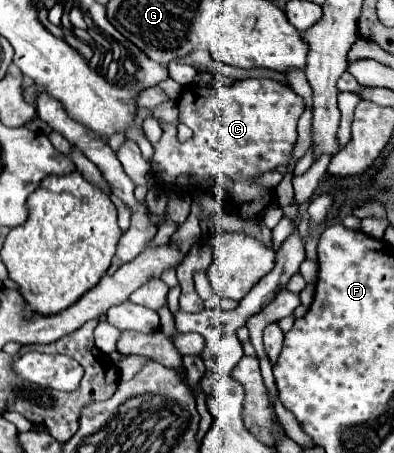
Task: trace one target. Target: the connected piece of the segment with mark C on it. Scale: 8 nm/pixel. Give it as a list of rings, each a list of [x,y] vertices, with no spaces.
[[[261,78],[261,80],[239,80],[233,86],[221,86],[220,84],[214,87],[202,87],[197,85],[195,88],[185,90],[179,96],[177,108],[179,108],[179,122],[187,124],[193,130],[193,136],[181,144],[177,140],[175,124],[161,122],[163,136],[155,144],[155,154],[153,154],[153,160],[163,170],[163,174],[159,174],[161,182],[171,186],[179,174],[195,174],[201,178],[213,176],[215,184],[217,184],[217,180],[231,178],[233,188],[229,192],[229,196],[231,196],[229,204],[241,204],[241,202],[255,200],[265,194],[265,192],[249,192],[249,178],[253,178],[259,172],[273,170],[279,164],[285,166],[289,162],[291,150],[297,140],[297,122],[299,122],[301,114],[305,112],[305,102],[287,84],[271,80],[271,78]]]

